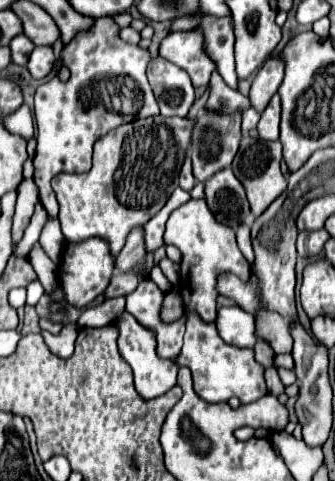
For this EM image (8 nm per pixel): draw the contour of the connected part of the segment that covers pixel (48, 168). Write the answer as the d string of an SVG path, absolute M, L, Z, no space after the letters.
M97 18L89 30L77 32L75 38L63 46L61 50L61 64L69 64L71 78L67 82L61 82L57 76L51 78L47 84L41 84L35 92L35 120L37 120L37 154L33 158L35 162L35 184L39 188L39 200L45 206L49 216L57 216L57 198L51 188L53 176L61 172L89 172L91 170L91 156L93 156L93 144L111 132L113 128L159 114L159 106L155 100L155 94L147 82L147 64L151 60L149 50L141 46L131 46L119 36L119 26L113 18Z

